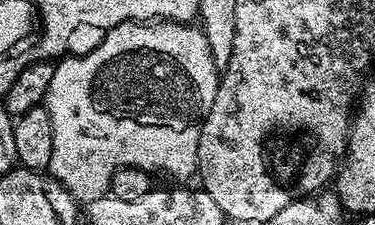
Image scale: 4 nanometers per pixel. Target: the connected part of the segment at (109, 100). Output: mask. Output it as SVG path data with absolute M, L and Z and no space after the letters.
M155 20L153 22L125 22L105 31L101 42L93 50L88 51L87 54L63 57L52 72L52 84L48 84L44 103L47 112L52 116L52 160L48 167L49 173L61 186L68 188L74 201L79 204L107 197L111 193L110 182L113 174L122 167L134 167L138 170L153 172L155 175L156 173L167 174L170 178L191 177L193 179L198 172L198 145L202 122L212 108L212 100L218 91L219 77L220 67L212 58L212 48L208 46L208 40L201 25Z

